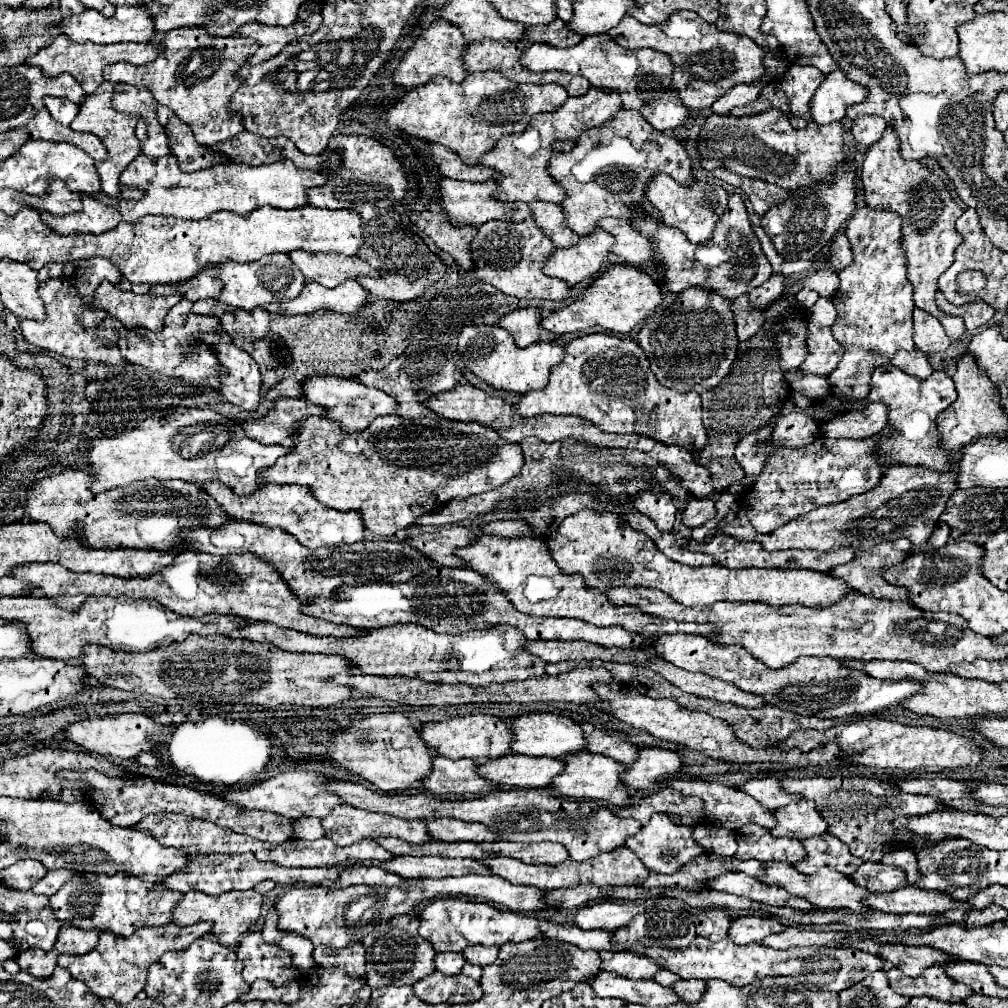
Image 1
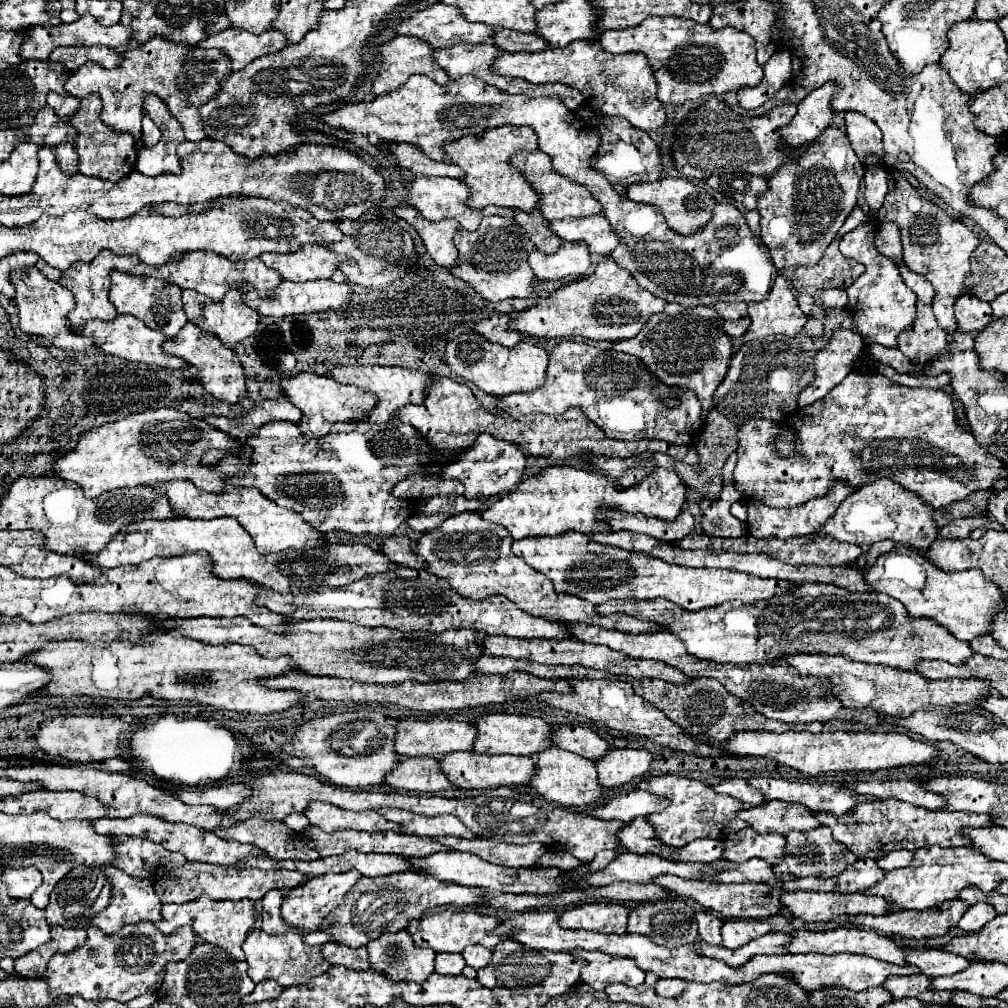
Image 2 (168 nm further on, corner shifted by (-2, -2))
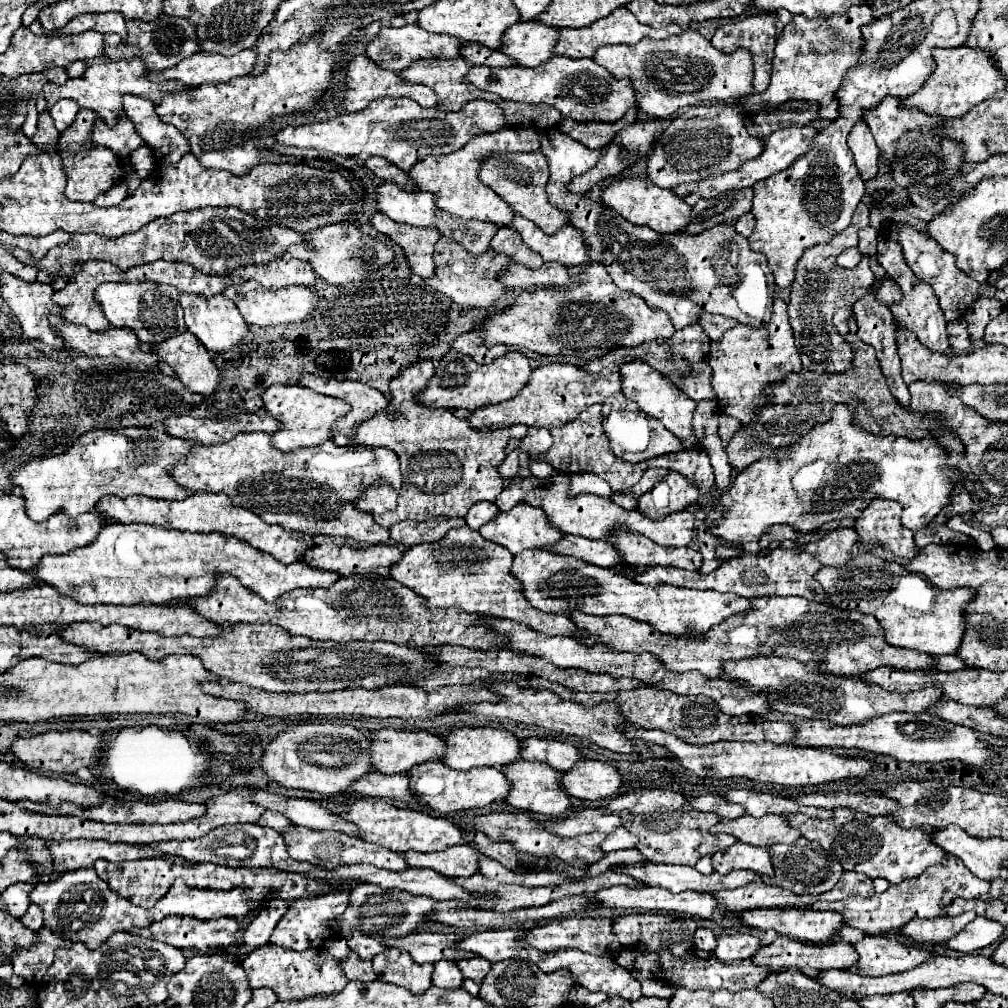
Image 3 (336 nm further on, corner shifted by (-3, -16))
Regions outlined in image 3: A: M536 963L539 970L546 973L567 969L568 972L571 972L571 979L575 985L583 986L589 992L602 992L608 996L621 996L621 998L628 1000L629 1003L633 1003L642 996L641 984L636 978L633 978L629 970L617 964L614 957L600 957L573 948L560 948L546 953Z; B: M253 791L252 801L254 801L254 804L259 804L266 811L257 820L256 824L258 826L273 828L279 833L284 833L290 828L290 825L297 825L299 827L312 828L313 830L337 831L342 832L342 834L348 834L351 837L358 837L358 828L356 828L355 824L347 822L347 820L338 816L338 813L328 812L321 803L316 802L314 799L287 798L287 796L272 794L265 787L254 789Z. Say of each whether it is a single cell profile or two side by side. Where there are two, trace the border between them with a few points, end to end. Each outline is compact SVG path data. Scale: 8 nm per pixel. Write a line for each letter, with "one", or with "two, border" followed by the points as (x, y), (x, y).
A: one
B: two, border (265, 810), (271, 809), (282, 813), (292, 824)

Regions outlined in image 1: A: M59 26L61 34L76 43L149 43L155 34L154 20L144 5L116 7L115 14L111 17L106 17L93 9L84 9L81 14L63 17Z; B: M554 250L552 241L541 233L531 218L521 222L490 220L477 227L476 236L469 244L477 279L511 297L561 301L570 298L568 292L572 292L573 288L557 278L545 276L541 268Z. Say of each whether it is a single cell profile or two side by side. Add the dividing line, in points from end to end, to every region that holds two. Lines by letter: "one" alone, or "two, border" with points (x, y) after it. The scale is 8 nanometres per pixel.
A: one
B: one

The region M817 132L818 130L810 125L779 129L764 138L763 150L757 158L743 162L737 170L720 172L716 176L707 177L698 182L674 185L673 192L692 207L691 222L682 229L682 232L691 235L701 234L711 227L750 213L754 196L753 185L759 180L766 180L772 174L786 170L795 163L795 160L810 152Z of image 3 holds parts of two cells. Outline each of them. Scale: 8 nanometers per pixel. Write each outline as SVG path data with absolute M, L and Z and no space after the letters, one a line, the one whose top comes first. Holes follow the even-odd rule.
M804 125L801 127L789 126L789 128L779 129L776 132L764 138L763 150L757 158L747 160L737 168L737 170L730 170L730 172L720 172L716 176L707 177L707 179L698 180L698 182L688 182L674 185L673 192L683 199L687 205L693 207L701 199L715 198L720 194L725 194L729 191L743 190L744 188L751 188L759 180L766 180L772 174L782 172L795 163L803 154L810 152L813 147L815 135L818 130L813 126Z
M751 187L699 200L692 207L690 224L687 224L682 232L691 235L701 234L711 227L750 213L753 196L754 190Z

